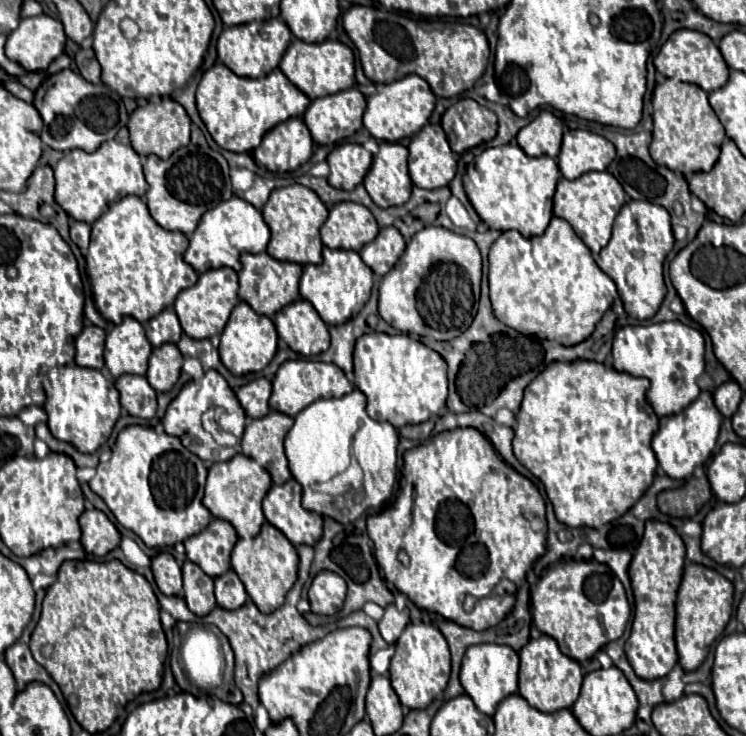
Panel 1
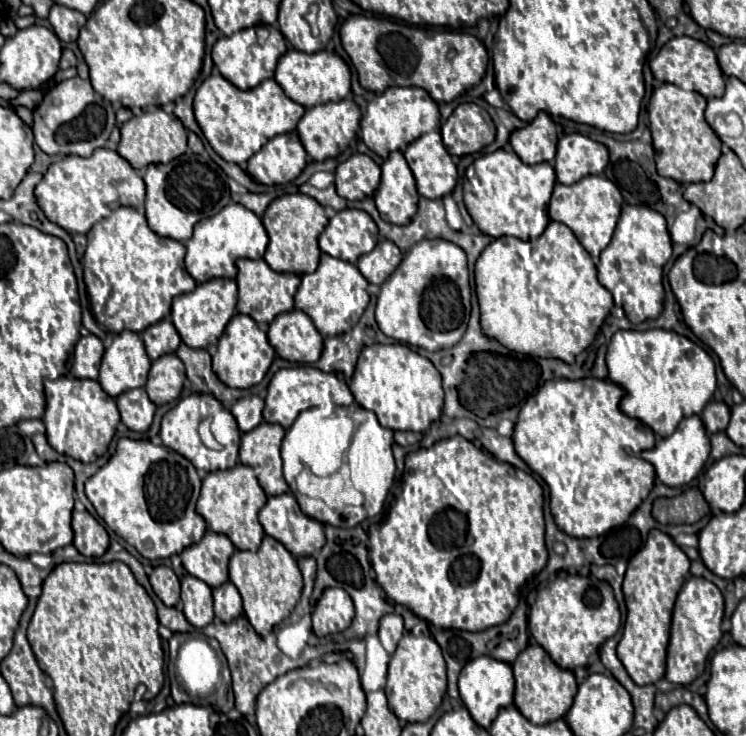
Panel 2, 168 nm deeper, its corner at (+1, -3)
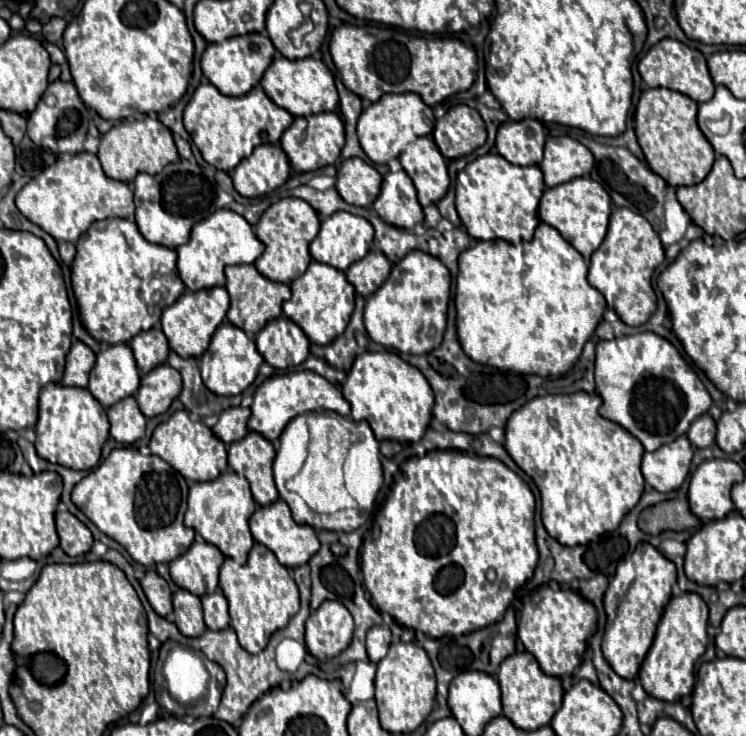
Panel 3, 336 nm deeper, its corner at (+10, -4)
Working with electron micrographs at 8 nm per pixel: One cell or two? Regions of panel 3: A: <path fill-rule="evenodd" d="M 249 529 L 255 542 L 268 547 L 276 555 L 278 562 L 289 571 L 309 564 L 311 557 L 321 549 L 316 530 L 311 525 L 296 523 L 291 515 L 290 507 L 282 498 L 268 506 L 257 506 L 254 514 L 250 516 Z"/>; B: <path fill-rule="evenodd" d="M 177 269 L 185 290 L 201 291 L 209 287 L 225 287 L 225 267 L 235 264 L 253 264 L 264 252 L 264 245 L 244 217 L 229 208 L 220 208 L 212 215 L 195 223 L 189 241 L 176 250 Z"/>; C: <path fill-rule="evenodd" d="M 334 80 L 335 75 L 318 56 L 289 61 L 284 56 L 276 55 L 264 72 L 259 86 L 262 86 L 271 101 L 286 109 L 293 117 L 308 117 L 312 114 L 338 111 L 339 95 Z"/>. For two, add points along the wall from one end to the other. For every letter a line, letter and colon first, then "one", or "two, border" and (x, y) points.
A: one
B: one
C: one

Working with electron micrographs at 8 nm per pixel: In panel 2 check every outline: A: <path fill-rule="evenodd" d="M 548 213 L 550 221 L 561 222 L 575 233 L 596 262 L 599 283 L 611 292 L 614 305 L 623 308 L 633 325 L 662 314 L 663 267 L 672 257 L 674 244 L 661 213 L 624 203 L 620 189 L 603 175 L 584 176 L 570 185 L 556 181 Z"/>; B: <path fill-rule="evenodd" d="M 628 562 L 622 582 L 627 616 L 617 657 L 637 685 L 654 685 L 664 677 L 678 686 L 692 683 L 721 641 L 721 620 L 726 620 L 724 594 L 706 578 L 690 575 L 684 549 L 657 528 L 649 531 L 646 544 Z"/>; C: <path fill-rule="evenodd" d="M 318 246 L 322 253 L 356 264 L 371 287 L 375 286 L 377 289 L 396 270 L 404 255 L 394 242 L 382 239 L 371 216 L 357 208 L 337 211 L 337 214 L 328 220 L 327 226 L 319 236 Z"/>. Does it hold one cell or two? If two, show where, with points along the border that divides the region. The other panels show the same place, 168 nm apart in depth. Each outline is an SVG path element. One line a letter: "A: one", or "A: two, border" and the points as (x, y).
A: two, border (624, 203), (621, 206), (608, 244), (600, 252), (596, 262)
B: two, border (689, 574), (681, 585), (673, 604), (666, 648), (665, 676)
C: two, border (380, 237), (372, 249), (363, 254), (356, 263)

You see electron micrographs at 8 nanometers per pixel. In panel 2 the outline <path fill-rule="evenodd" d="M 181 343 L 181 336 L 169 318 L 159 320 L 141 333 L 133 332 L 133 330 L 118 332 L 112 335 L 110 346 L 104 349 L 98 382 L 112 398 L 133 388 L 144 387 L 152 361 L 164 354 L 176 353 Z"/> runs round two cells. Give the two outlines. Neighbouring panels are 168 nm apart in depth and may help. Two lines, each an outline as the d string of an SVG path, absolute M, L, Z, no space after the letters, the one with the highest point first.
M163 319L148 326L140 333L149 359L157 360L164 354L176 353L181 345L181 336L170 319Z
M123 330L112 335L110 346L104 349L98 382L115 398L133 388L144 387L151 363L140 333Z

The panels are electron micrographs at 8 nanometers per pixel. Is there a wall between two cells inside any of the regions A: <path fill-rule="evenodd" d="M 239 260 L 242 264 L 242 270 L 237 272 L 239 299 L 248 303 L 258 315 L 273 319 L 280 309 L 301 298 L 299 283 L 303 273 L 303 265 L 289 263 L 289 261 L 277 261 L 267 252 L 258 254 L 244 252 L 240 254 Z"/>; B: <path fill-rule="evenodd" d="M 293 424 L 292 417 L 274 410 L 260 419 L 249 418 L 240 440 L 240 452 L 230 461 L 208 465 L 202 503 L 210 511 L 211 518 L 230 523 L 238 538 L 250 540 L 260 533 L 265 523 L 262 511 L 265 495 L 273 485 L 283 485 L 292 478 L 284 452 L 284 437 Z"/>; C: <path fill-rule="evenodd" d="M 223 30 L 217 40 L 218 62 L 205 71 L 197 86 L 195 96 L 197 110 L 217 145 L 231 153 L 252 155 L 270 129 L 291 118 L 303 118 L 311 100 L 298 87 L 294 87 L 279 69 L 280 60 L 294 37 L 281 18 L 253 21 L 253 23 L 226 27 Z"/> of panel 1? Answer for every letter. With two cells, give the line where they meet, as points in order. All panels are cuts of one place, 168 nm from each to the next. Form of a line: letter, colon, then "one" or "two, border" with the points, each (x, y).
A: one
B: two, border (240, 452), (253, 458), (269, 474), (273, 484)
C: two, border (218, 61), (221, 61), (234, 73), (250, 78), (264, 76), (274, 68), (278, 68)

